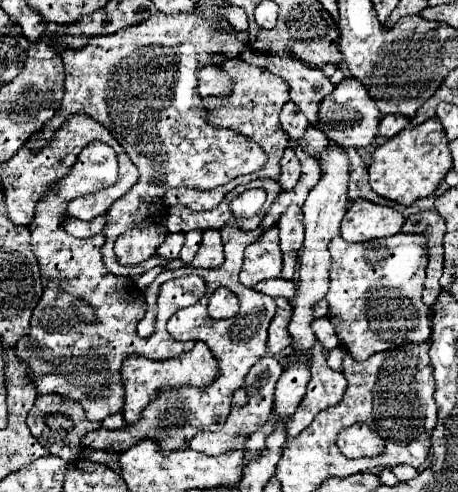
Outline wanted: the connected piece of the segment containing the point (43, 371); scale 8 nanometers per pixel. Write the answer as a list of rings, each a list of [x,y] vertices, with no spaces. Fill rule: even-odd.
[[[94,142],[80,152],[78,162],[70,170],[70,174],[66,178],[62,178],[62,182],[58,182],[54,186],[54,190],[48,196],[44,196],[42,202],[38,204],[36,216],[30,224],[30,232],[32,232],[32,250],[40,262],[40,270],[42,270],[42,278],[44,278],[44,296],[40,298],[38,306],[34,308],[32,322],[30,322],[30,334],[24,336],[16,348],[18,358],[24,360],[26,364],[30,364],[30,376],[36,384],[38,394],[66,392],[68,396],[74,396],[74,400],[78,400],[86,408],[86,416],[90,416],[90,420],[100,420],[100,422],[110,414],[122,412],[124,388],[120,382],[120,366],[128,354],[136,352],[146,358],[164,360],[168,356],[178,356],[180,352],[186,352],[194,346],[194,342],[174,344],[172,338],[170,338],[170,342],[140,338],[136,334],[136,326],[146,314],[144,294],[138,292],[138,288],[134,288],[134,282],[130,278],[114,276],[104,266],[102,254],[100,254],[100,248],[106,242],[104,232],[100,232],[92,238],[74,238],[62,230],[62,220],[66,218],[64,208],[66,208],[68,200],[78,198],[80,194],[90,194],[90,192],[96,192],[102,188],[110,188],[116,184],[116,180],[118,180],[118,164],[116,164],[114,150],[108,144]],[[78,300],[82,300],[84,304],[94,308],[94,314],[96,314],[94,324],[84,324],[78,318],[76,310],[74,310],[74,302],[78,302]]]

